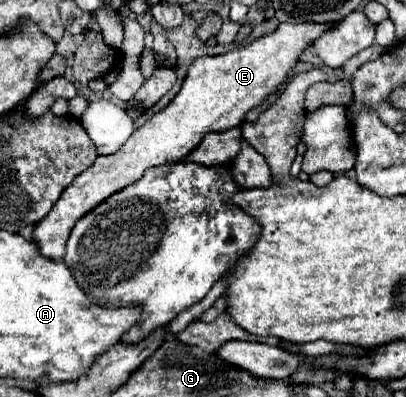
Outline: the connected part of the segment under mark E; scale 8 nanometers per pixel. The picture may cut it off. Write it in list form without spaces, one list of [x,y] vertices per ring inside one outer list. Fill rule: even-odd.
[[[278,24],[274,32],[254,40],[248,46],[194,60],[174,100],[140,126],[116,154],[98,156],[96,162],[76,176],[74,182],[62,192],[48,216],[34,226],[32,238],[40,252],[50,260],[62,260],[66,240],[76,220],[88,214],[90,208],[96,208],[96,204],[102,204],[108,196],[120,192],[120,188],[140,180],[148,168],[180,162],[202,142],[206,134],[226,132],[240,126],[252,108],[260,106],[286,82],[304,50],[310,48],[324,32],[332,30],[332,26],[336,24]]]

